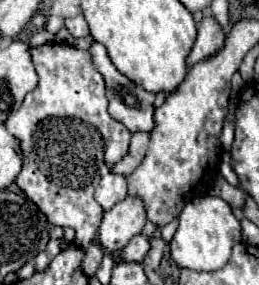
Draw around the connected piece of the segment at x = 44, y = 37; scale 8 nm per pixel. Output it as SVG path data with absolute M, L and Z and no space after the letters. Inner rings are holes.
M44 28L36 30L32 36L30 36L30 46L40 46L40 44L50 43L54 40L54 34L46 32Z

